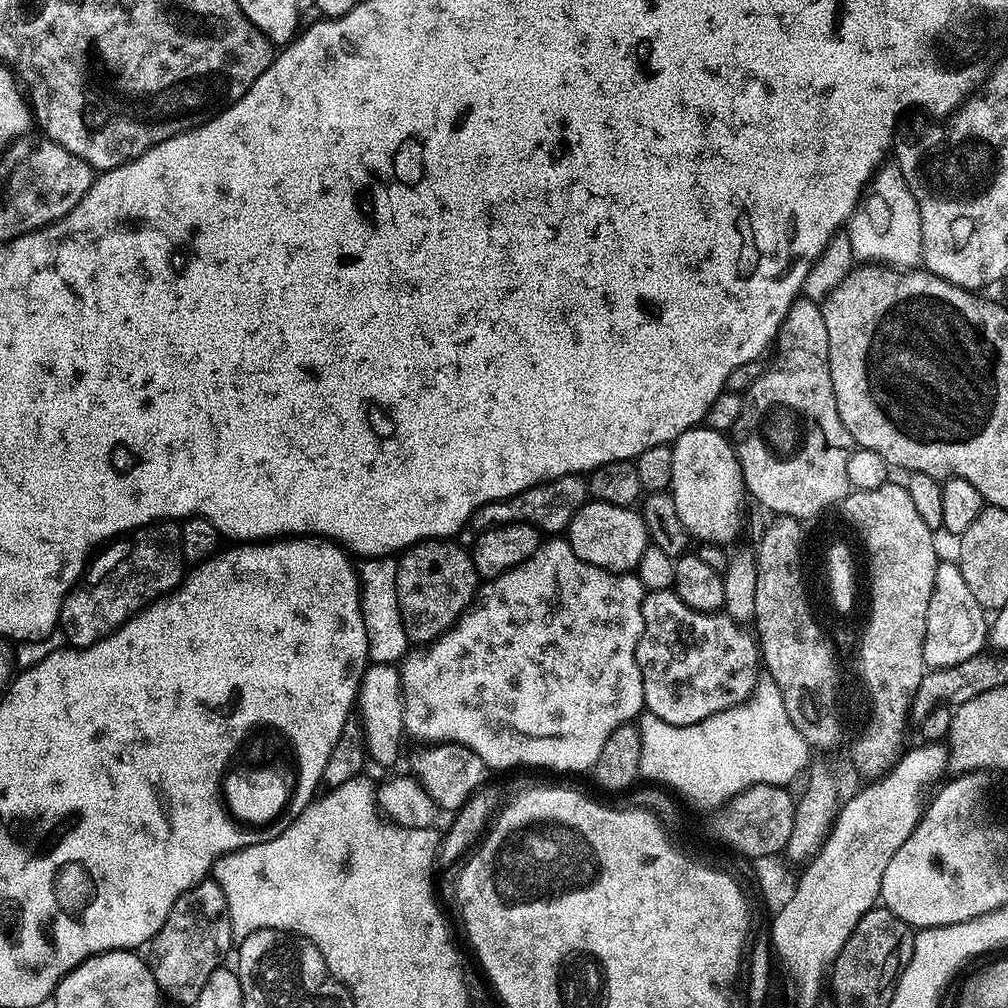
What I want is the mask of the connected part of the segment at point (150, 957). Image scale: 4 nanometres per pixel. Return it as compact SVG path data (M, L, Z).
M211 878L199 880L174 906L170 906L170 914L166 922L162 922L162 930L150 941L146 948L146 959L148 967L154 974L154 982L160 987L161 993L165 997L170 996L180 1004L195 1005L198 994L202 994L202 986L206 986L206 981L214 970L218 970L224 963L224 955L228 951L231 953L234 948L232 939L232 927L230 926L230 914L226 906L226 894L222 894L222 886Z

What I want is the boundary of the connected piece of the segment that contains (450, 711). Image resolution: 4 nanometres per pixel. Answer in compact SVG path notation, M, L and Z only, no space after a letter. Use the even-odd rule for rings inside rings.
M548 538L541 543L538 550L534 550L534 554L530 558L526 558L518 566L514 566L510 570L506 570L502 575L495 576L492 580L485 580L476 589L476 599L468 605L467 612L461 612L460 617L456 619L455 624L451 628L447 628L437 640L432 641L423 650L409 651L399 665L400 677L402 678L404 690L404 731L409 737L414 736L418 742L431 742L432 744L461 744L470 750L474 750L474 754L478 754L478 758L482 758L482 762L488 765L489 769L496 768L516 768L519 764L529 764L532 768L553 768L556 772L584 772L592 770L598 762L599 755L602 753L602 746L610 734L617 730L623 724L633 723L645 711L644 707L644 691L642 690L642 674L638 670L638 658L636 651L638 650L638 638L642 638L642 606L644 605L644 597L646 589L641 580L634 574L621 574L618 572L607 572L598 566L590 566L590 562L582 562L582 558L578 558L578 554L574 554L574 550L569 546L567 539L564 538Z

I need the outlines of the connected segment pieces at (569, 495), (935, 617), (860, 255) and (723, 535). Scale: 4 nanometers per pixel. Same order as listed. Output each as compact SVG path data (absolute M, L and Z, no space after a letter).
M583 475L559 476L522 490L510 498L502 498L482 506L473 514L470 524L477 533L507 524L532 524L544 534L560 534L578 514L578 510L590 499L587 479Z
M941 559L936 566L934 590L926 610L926 638L922 646L925 665L929 669L958 666L958 662L966 662L966 658L981 655L988 644L989 627L986 609L970 594L959 563L955 559Z
M887 163L876 173L866 195L857 204L856 211L846 225L846 234L856 260L865 265L912 270L921 263L924 251L918 202L914 194L910 194L910 186L906 186L906 178L899 164Z
M707 426L686 430L673 440L672 482L670 491L674 506L678 506L678 518L686 526L689 537L697 541L709 541L727 545L740 530L740 507L746 501L744 475L736 457L736 449L723 432Z

